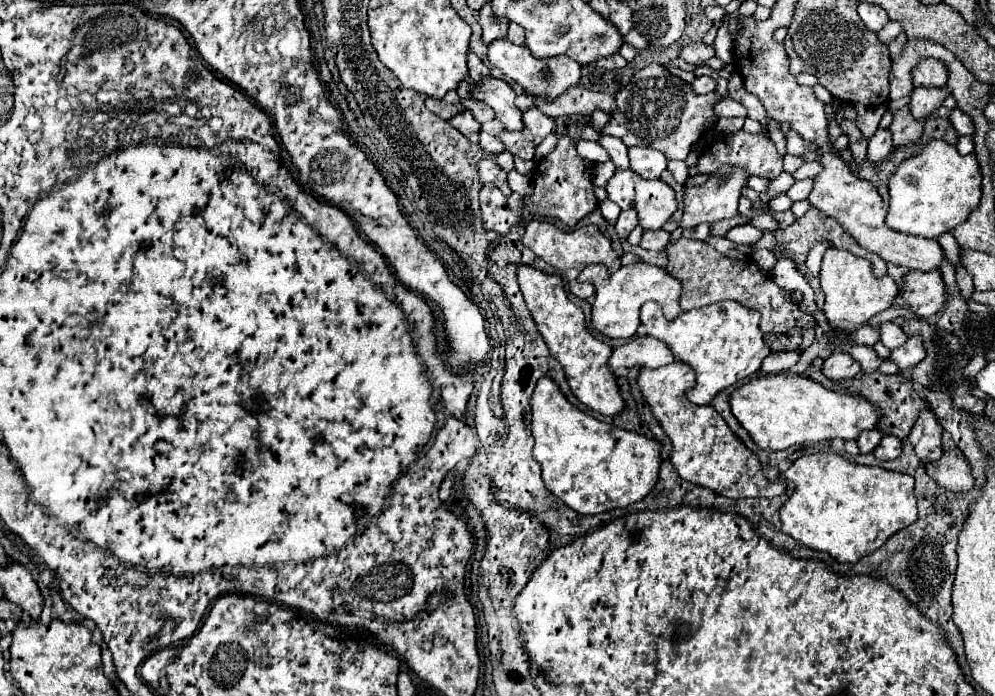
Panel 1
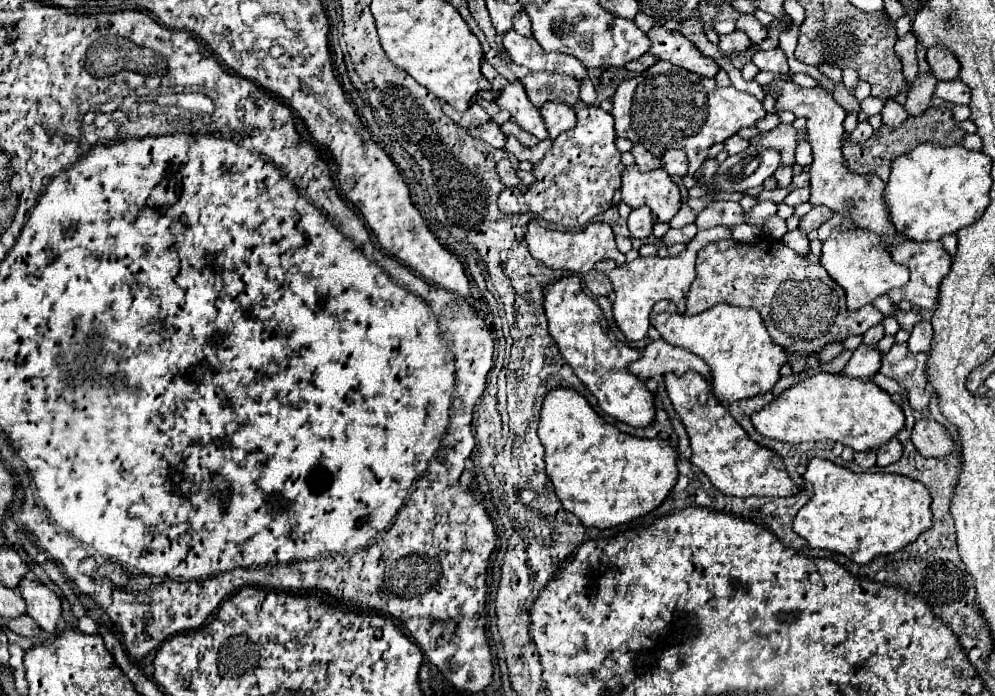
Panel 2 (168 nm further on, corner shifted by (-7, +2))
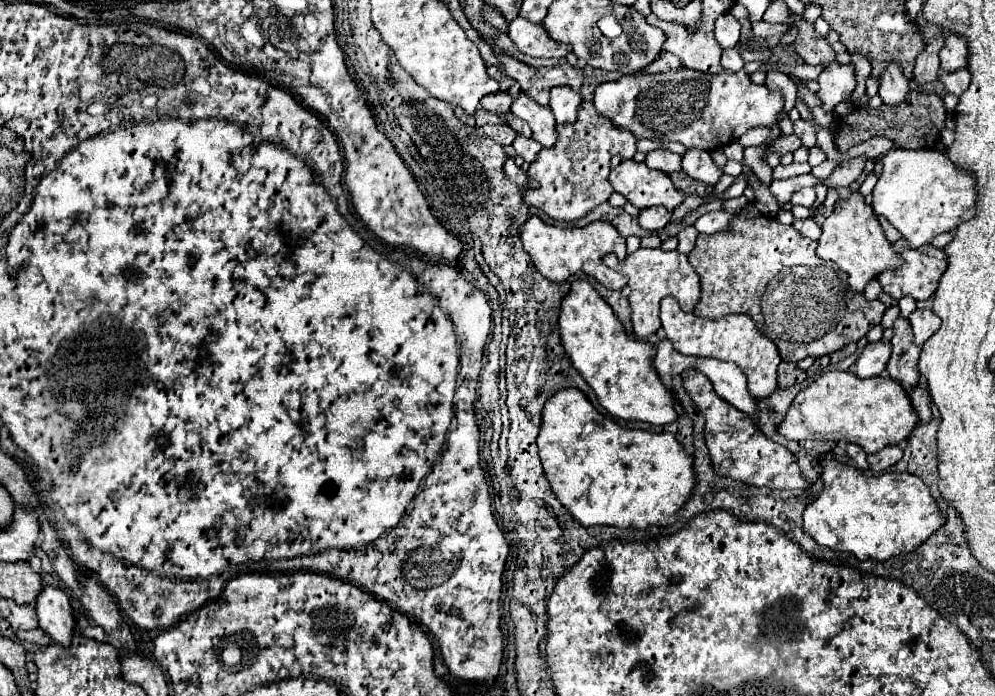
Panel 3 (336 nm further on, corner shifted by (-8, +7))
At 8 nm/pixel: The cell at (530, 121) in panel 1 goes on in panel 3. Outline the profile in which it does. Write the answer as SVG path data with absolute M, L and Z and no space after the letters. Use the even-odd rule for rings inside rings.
M567 85L553 87L551 91L551 109L557 123L573 123L577 119L577 109L581 105L581 93L573 91Z

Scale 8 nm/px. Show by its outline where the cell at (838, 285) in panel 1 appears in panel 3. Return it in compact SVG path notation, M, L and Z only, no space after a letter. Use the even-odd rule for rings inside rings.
M859 191L851 193L845 201L841 201L839 207L833 209L833 213L825 219L821 229L823 235L819 239L817 255L821 259L835 261L839 269L849 275L849 287L857 293L863 293L867 281L877 277L877 273L901 265L901 259L893 253L891 243L885 239L873 209L865 203L865 197Z

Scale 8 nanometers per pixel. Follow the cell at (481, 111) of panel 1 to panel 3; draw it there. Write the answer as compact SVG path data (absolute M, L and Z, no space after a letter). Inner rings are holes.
M501 91L487 95L485 99L481 99L481 109L495 111L497 115L505 115L509 111L509 95L505 95Z

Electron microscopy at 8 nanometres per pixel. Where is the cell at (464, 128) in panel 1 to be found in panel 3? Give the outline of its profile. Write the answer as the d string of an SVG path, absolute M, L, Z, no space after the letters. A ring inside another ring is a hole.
M485 125L483 131L485 131L487 137L491 137L495 143L499 143L503 147L511 145L513 139L517 137L517 133L509 125Z

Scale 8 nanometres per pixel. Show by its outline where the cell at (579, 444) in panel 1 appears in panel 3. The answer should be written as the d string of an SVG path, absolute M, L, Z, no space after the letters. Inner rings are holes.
M563 389L557 395L553 395L553 399L549 399L549 403L545 403L543 407L543 423L541 423L541 431L537 435L537 447L539 447L539 457L541 457L541 465L543 465L543 473L551 485L551 491L555 493L555 497L561 501L561 505L583 525L613 525L613 527L621 527L621 529L647 529L651 525L657 527L667 527L673 525L677 521L677 513L679 509L689 501L693 487L697 485L695 479L695 469L693 469L693 457L683 449L683 445L671 435L671 433L651 433L651 431L641 431L641 429L629 429L629 427L621 427L619 423L611 421L609 417L601 415L591 401L577 389Z

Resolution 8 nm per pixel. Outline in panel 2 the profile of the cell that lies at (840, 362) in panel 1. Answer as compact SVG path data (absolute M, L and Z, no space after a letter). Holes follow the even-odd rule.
M860 344L844 366L846 376L820 372L792 384L778 398L750 416L756 432L764 438L790 444L832 440L854 448L854 452L862 452L866 448L878 450L904 426L904 412L900 404L896 404L890 394L878 388L872 380L858 380L872 378L880 370L880 358L882 354L876 348Z

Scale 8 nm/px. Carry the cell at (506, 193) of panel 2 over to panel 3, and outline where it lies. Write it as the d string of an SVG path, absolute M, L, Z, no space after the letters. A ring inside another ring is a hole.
M591 101L581 103L575 123L557 125L557 133L559 139L555 147L543 149L527 171L529 179L537 181L539 187L527 189L525 199L529 205L545 211L553 219L575 221L609 199L609 195L613 193L613 187L609 183L611 157L621 155L625 159L631 159L637 151L637 139L633 139L629 131L613 127L613 123L605 119L605 115L597 113Z

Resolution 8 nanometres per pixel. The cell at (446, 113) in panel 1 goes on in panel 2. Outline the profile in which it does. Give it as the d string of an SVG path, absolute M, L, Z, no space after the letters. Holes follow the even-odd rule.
M472 100L472 102L470 102L470 108L464 110L464 112L454 110L450 104L442 104L442 110L444 110L456 124L460 124L460 126L464 126L464 128L476 128L476 126L480 126L480 124L484 124L484 122L490 120L490 116L476 104L476 100Z

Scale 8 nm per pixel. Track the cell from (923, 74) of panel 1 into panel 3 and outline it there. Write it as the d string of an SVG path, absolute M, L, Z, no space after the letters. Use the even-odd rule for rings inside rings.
M947 35L945 45L939 53L941 59L941 69L943 71L957 71L957 69L965 69L967 61L969 61L969 49L967 49L967 39L961 35Z

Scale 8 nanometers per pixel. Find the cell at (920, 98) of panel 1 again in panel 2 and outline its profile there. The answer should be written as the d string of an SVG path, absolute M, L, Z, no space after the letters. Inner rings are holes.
M962 80L938 82L934 94L938 98L946 100L946 102L958 102L958 104L968 104L970 102L970 88Z

